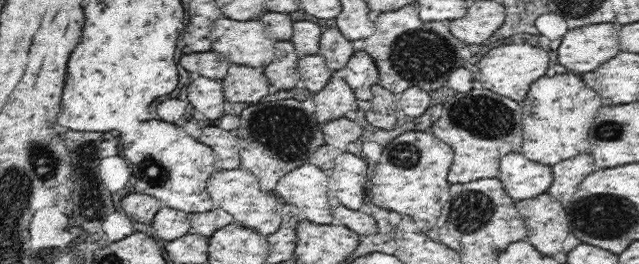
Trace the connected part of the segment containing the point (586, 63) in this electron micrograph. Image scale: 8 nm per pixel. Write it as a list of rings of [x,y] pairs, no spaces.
[[[614,23],[591,24],[569,29],[558,48],[559,64],[570,72],[592,72],[620,52],[618,28]]]

